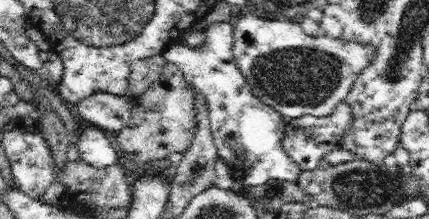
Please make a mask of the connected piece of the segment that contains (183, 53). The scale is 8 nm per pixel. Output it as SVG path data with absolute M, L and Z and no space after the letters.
M214 22L205 27L205 41L199 47L184 42L169 45L162 53L167 62L175 64L197 93L205 96L209 120L218 155L224 159L235 179L247 187L263 185L270 179L297 184L301 168L283 149L286 119L264 104L252 92L232 56L233 23Z

